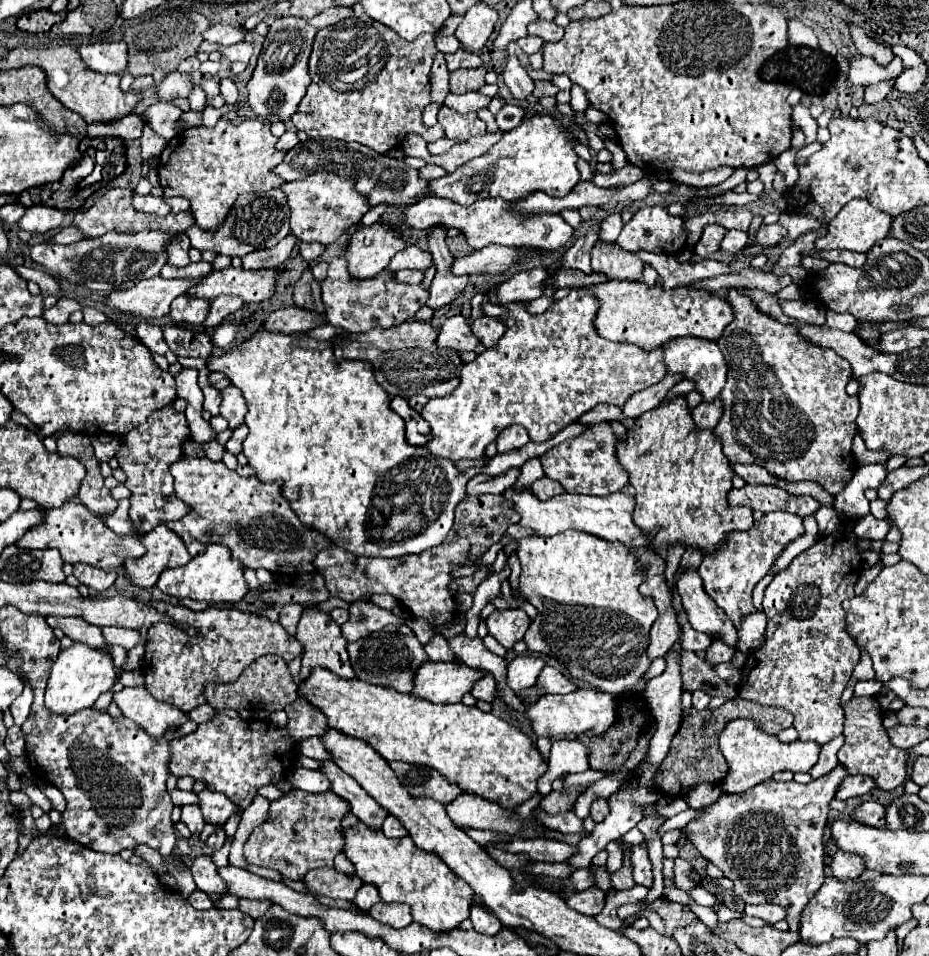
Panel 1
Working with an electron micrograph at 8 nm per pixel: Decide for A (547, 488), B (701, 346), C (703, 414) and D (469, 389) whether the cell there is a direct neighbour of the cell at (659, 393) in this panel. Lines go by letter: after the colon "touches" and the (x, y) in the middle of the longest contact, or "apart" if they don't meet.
A: apart
B: touches (677, 374)
C: apart
D: touches (643, 389)

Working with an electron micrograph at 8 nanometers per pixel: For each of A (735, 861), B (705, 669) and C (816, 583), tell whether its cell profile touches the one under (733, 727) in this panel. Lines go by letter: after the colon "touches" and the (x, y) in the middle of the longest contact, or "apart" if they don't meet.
A: touches (747, 789)
B: apart
C: touches (810, 740)

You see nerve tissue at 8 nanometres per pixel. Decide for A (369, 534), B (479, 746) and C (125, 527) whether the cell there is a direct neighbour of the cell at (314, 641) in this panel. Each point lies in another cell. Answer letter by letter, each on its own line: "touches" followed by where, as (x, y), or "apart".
A: apart
B: touches (326, 669)
C: apart

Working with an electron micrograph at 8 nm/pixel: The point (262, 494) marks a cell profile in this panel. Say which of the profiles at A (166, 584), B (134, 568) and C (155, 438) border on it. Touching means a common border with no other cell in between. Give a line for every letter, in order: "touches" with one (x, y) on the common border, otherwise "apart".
A: touches (228, 549)
B: touches (180, 538)
C: touches (176, 494)

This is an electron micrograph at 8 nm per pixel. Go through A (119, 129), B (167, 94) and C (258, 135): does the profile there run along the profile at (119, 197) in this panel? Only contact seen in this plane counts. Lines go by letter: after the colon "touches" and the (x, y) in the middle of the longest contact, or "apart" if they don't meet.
A: apart
B: apart
C: touches (192, 216)

